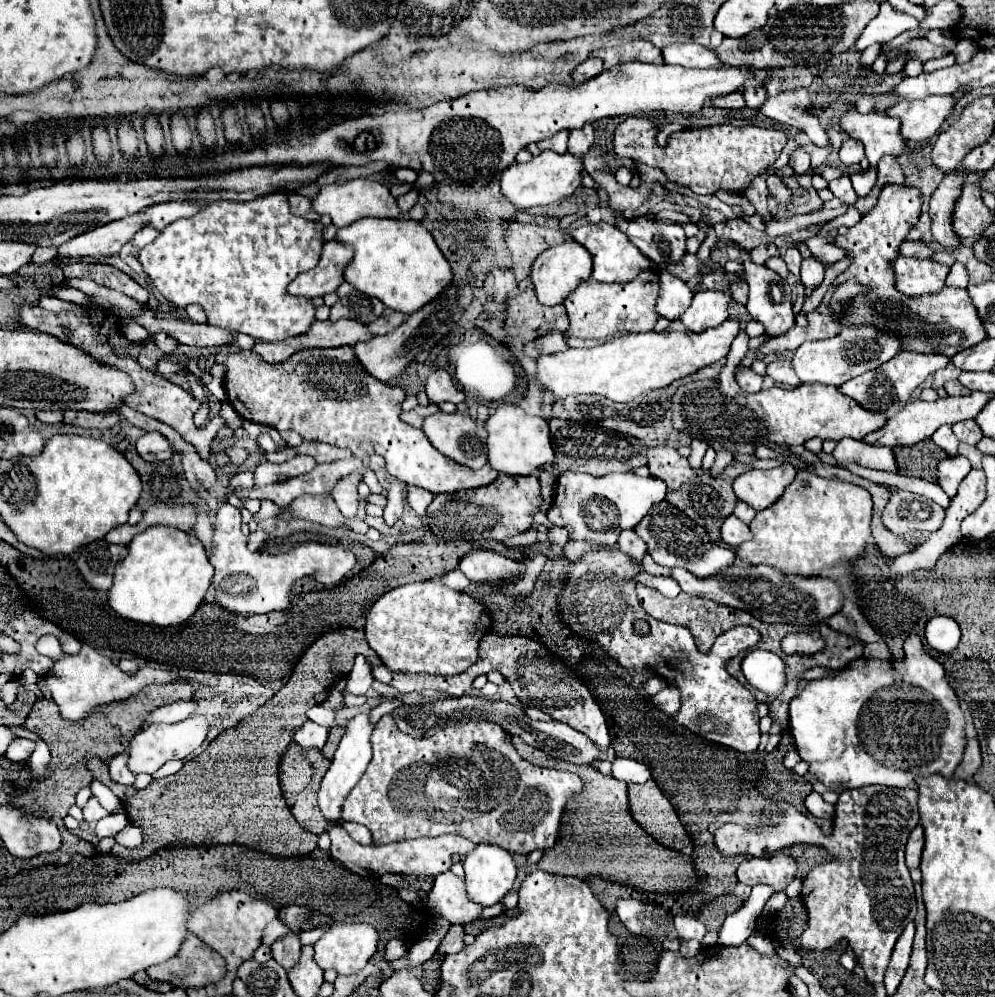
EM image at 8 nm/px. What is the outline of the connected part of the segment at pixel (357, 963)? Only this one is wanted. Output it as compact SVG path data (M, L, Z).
M337 923L313 947L315 963L325 969L335 969L339 975L361 971L375 955L379 933L369 923Z

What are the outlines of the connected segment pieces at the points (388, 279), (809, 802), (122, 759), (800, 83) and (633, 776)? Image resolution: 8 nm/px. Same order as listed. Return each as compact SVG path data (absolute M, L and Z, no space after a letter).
M363 217L347 227L337 229L337 243L353 247L353 259L343 271L343 277L357 291L377 297L385 307L413 313L421 309L447 281L453 279L451 267L431 233L413 219L377 219Z
M815 791L805 799L805 807L807 807L807 811L809 811L813 817L831 819L833 813L835 813L835 807L829 805L829 803L825 803L825 801L821 799L821 795L815 793Z
M125 751L125 753L119 753L119 755L115 755L115 757L109 761L111 779L113 779L113 781L117 781L117 783L133 785L137 775L135 775L133 771L129 771L129 767L127 767L127 761L129 761L129 755L127 755L127 751Z
M791 65L785 69L771 69L771 81L767 81L769 97L777 97L783 91L795 87L809 87L811 85L811 71L801 65Z
M615 759L613 763L613 777L625 783L645 783L651 773L649 769L633 759Z

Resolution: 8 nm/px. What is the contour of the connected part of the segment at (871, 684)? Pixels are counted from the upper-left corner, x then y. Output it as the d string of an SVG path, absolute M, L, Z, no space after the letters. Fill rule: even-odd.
M909 637L905 641L905 659L901 661L879 661L879 659L855 659L851 665L841 669L837 675L811 681L807 689L803 689L789 707L789 733L795 739L795 747L801 755L801 759L809 765L809 773L813 773L825 787L833 791L845 791L845 789L855 789L855 787L865 787L865 785L887 785L887 787L909 787L915 789L915 777L927 777L927 775L945 775L953 777L955 767L959 765L965 749L965 717L959 709L959 699L955 691L949 687L945 679L945 669L939 661L935 661L929 653L923 651L921 639L919 637Z

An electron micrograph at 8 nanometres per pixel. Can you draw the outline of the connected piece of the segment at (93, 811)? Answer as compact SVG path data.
M91 797L89 799L89 803L85 805L85 809L83 809L83 817L85 817L85 821L87 823L95 823L95 821L99 821L99 819L103 819L103 817L107 817L109 813L107 811L101 811L101 805L97 803L97 799L95 797Z

